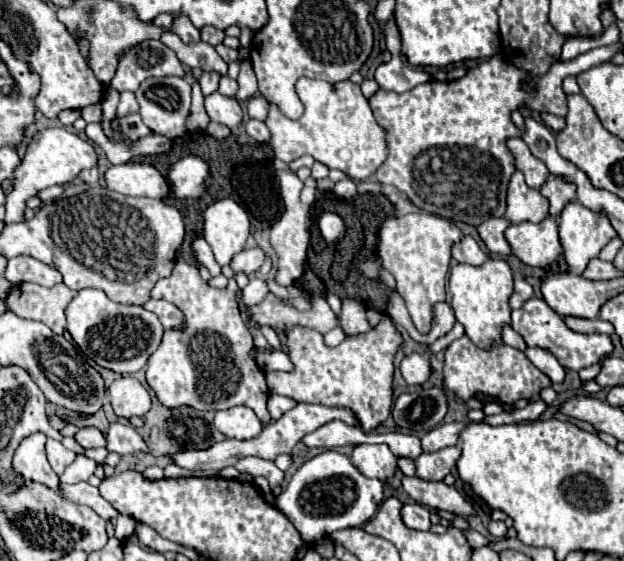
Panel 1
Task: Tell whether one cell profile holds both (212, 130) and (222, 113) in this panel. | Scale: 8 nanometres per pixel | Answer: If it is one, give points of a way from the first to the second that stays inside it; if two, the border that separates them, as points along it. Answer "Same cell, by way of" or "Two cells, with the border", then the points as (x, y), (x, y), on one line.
Two cells, with the border (211, 121), (223, 124), (234, 131)

